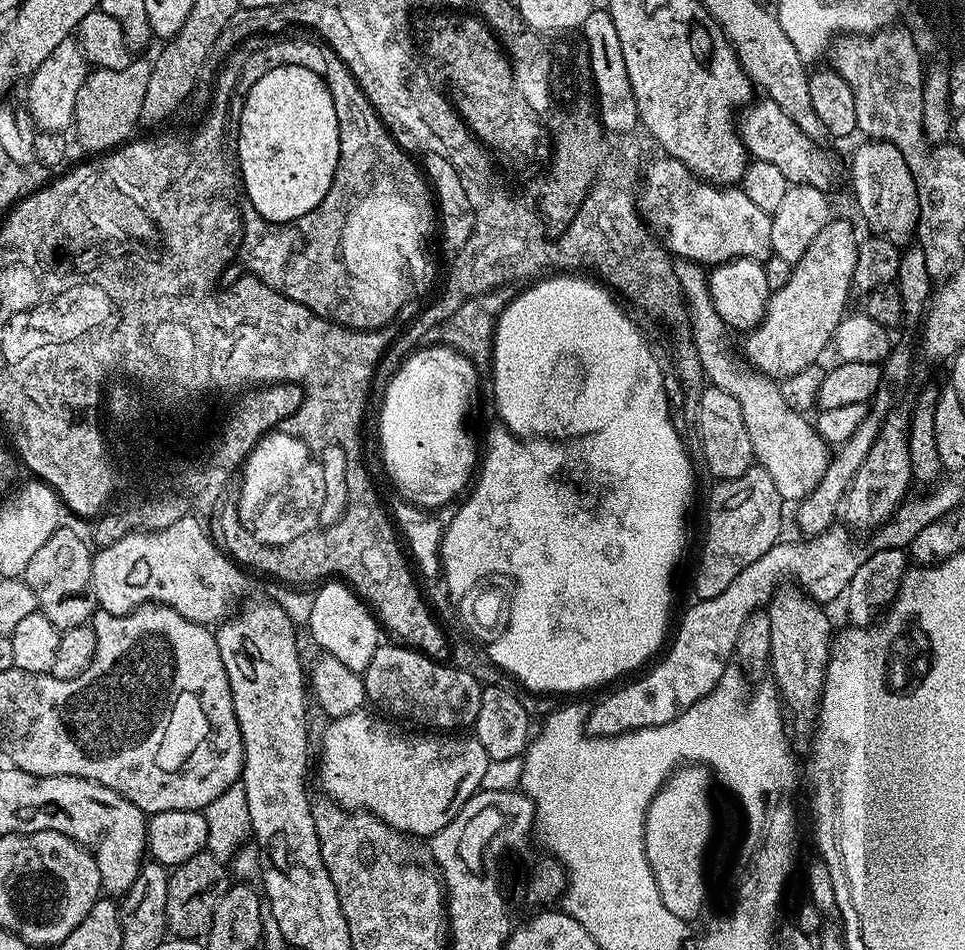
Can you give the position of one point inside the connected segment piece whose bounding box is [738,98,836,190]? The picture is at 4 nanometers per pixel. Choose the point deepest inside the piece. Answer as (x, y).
(769, 134)

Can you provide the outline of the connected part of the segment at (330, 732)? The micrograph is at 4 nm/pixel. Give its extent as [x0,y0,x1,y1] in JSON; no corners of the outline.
[320,710,489,838]

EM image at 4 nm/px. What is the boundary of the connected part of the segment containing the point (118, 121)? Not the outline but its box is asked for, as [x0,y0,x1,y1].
[74,58,152,154]

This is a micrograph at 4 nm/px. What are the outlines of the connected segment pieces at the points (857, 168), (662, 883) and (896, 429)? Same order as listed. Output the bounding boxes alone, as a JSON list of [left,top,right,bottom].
[[852,139,918,246],[644,763,716,921],[842,410,914,533]]

